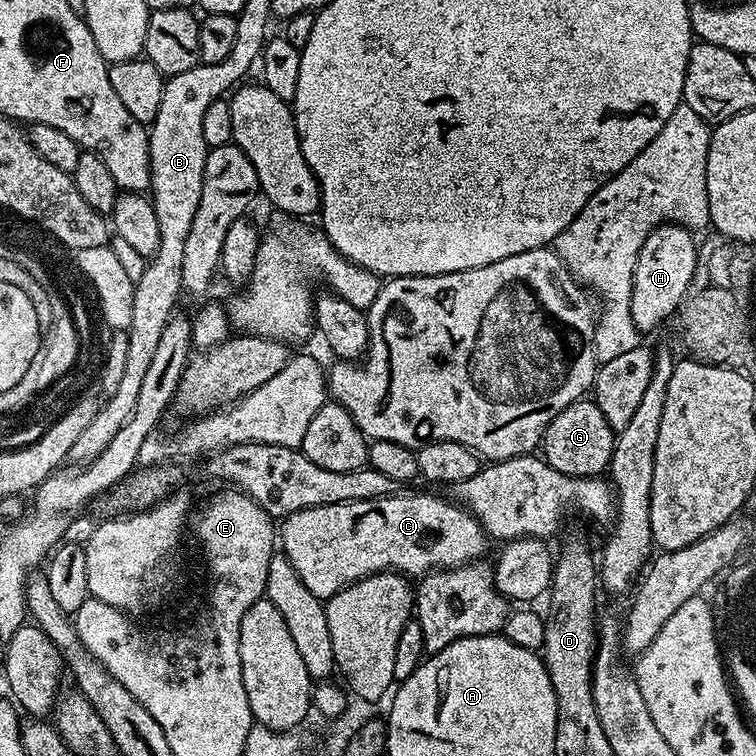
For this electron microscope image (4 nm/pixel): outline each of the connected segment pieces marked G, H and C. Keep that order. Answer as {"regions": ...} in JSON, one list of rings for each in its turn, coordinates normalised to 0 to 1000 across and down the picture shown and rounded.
{"regions":[[[[769,526],[726,558],[717,578],[717,606],[750,630],[794,630],[803,626],[815,573],[791,542],[787,528]]],[[[873,296],[849,320],[833,389],[833,415],[848,442],[865,438],[877,423],[896,417],[921,351],[923,317],[915,312],[919,311],[899,296]]],[[[540,651],[525,653],[521,656],[507,656],[505,659],[495,659],[493,661],[480,661],[479,664],[458,664],[456,667],[438,667],[437,669],[415,669],[405,675],[394,675],[389,680],[374,684],[372,696],[368,698],[368,714],[373,721],[373,731],[378,737],[384,749],[393,755],[394,765],[399,767],[406,780],[415,786],[422,794],[433,796],[438,788],[447,786],[458,775],[463,775],[471,767],[483,767],[485,762],[492,762],[496,757],[526,757],[541,765],[560,765],[567,757],[578,755],[585,751],[608,751],[612,746],[622,746],[636,739],[635,735],[644,728],[648,721],[647,710],[643,708],[639,696],[626,685],[623,677],[607,665],[599,664],[597,660],[586,661],[582,656],[575,656],[571,651]]]]}

